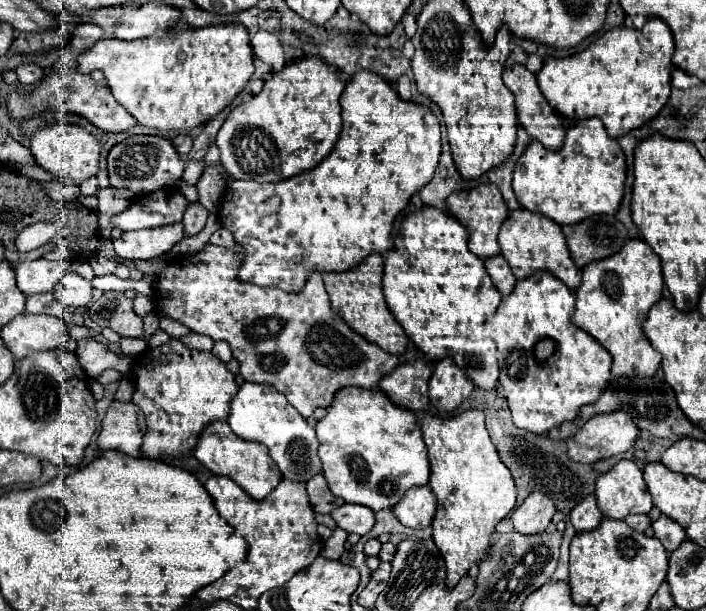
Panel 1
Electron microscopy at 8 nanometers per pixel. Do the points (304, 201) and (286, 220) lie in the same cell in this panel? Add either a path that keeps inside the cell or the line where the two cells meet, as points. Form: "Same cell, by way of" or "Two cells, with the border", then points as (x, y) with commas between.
Same cell, by way of (296, 209)

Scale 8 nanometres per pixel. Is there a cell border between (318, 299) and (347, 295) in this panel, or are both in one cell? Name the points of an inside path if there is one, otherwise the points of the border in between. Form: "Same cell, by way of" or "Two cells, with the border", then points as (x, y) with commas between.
Two cells, with the border (322, 273), (332, 310), (339, 314), (356, 334), (365, 338), (368, 342), (373, 342), (376, 346), (380, 346), (382, 350), (399, 356)

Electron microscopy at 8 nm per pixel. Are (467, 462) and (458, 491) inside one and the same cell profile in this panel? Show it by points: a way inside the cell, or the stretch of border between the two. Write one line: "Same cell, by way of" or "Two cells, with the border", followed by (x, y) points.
Same cell, by way of (474, 479)

